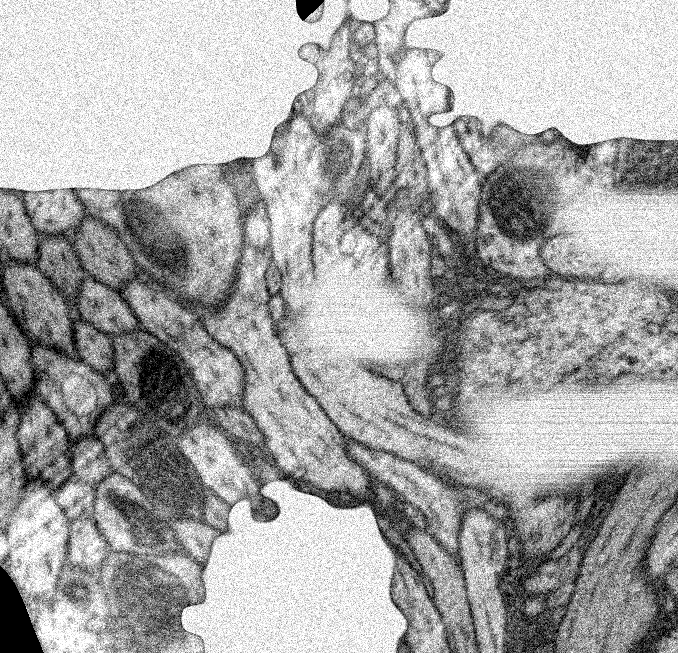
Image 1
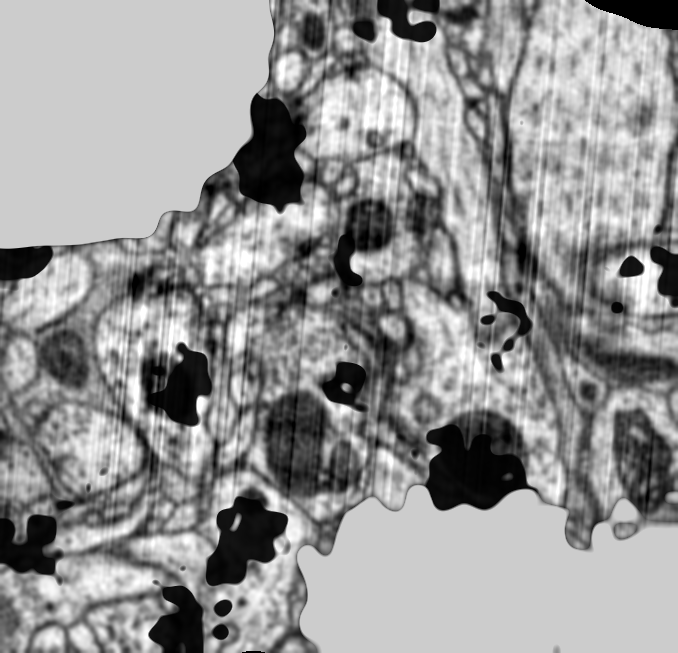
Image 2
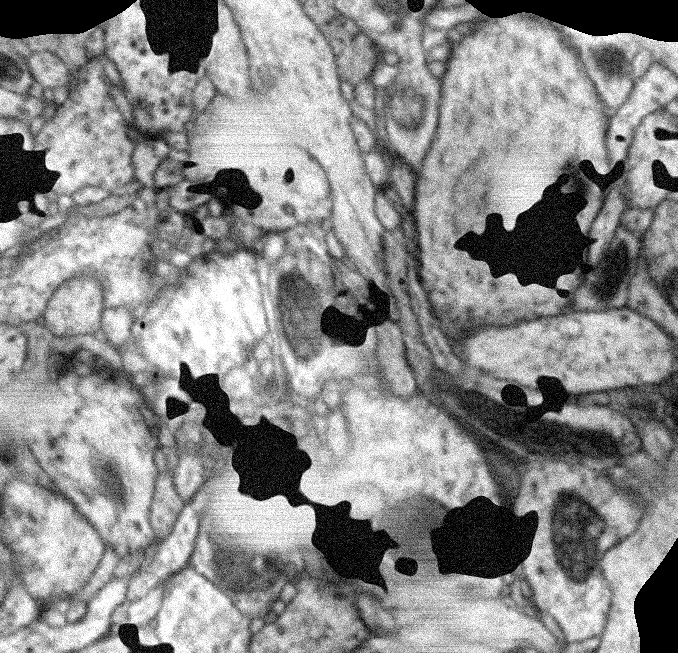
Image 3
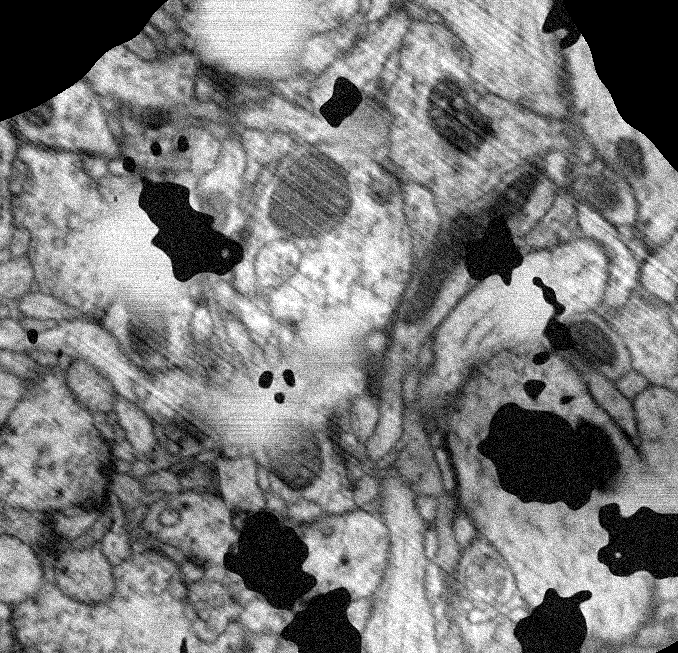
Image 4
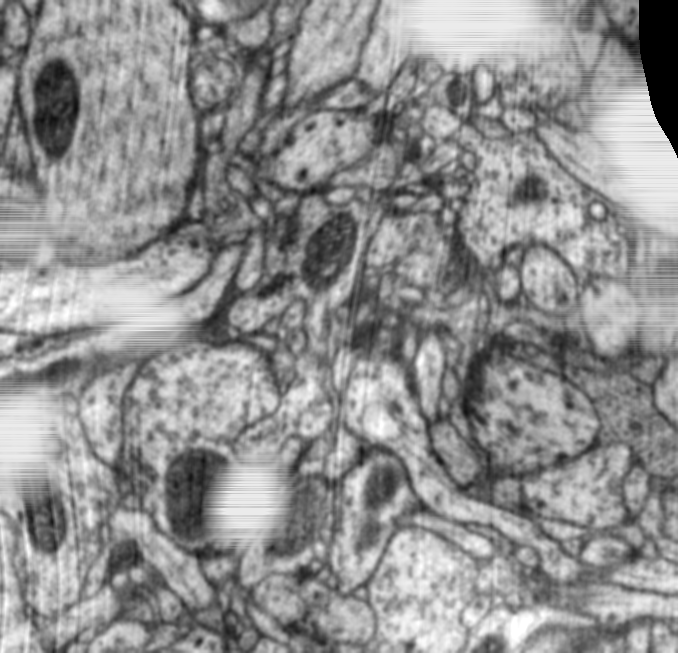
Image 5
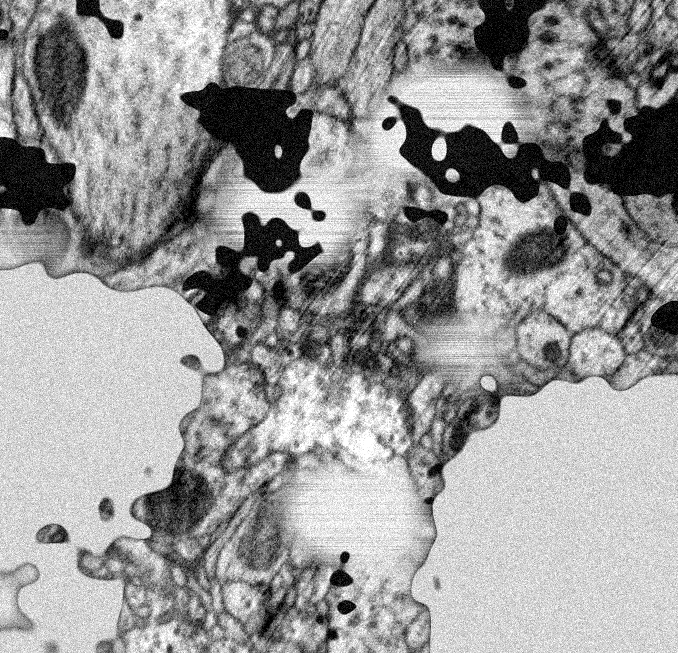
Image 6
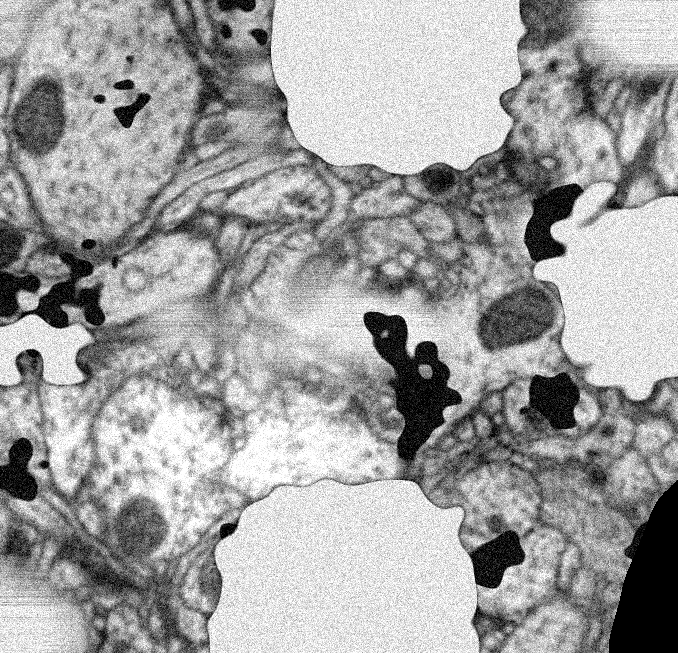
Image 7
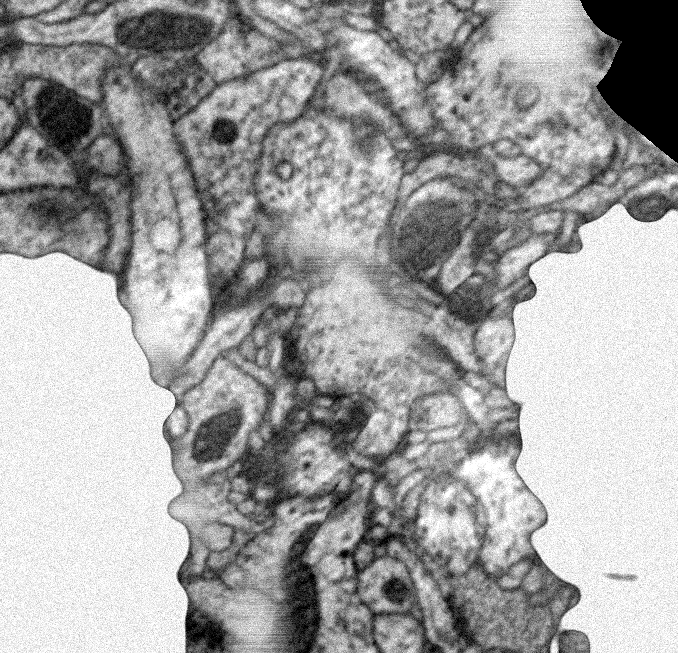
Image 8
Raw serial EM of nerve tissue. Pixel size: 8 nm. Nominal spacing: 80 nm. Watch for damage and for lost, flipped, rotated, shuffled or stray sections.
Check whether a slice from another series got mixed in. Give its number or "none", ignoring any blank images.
1

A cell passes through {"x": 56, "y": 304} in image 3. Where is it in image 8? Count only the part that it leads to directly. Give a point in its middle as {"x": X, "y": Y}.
{"x": 389, "y": 587}

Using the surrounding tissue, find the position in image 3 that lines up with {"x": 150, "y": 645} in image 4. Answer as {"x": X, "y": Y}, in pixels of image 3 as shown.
{"x": 103, "y": 237}

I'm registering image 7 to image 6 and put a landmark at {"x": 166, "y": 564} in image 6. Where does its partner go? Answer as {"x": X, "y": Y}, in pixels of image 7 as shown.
{"x": 128, "y": 592}

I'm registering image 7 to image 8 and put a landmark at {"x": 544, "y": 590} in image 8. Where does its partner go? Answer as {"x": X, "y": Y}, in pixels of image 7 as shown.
{"x": 596, "y": 579}

